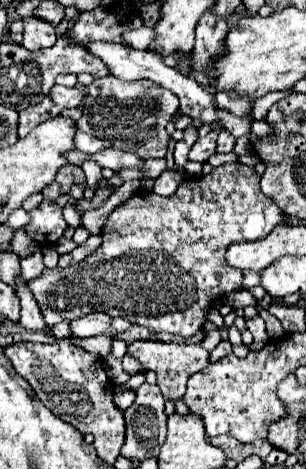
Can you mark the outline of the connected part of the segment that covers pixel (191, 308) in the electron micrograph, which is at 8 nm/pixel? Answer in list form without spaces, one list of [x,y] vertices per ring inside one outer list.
[[[232,163],[212,169],[210,175],[184,179],[172,197],[160,197],[146,189],[144,193],[136,191],[106,217],[100,231],[102,245],[90,257],[66,269],[44,269],[40,277],[28,281],[46,325],[52,327],[64,319],[74,321],[92,311],[102,311],[110,317],[122,317],[134,325],[142,325],[154,333],[166,331],[190,339],[206,323],[208,307],[226,293],[242,287],[242,269],[228,267],[224,259],[226,249],[232,243],[266,237],[284,219],[278,205],[262,195],[258,181],[260,177],[252,167]]]

